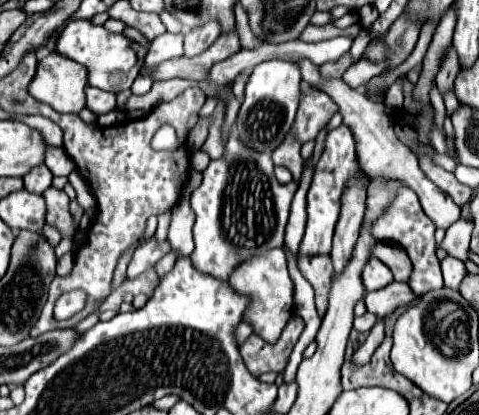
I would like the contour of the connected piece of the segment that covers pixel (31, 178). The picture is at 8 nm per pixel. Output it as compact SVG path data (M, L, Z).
M39 165L39 167L31 169L31 171L23 177L25 189L31 191L31 193L39 193L39 195L51 187L51 179L53 179L53 175L51 175L51 171L49 171L45 165Z

